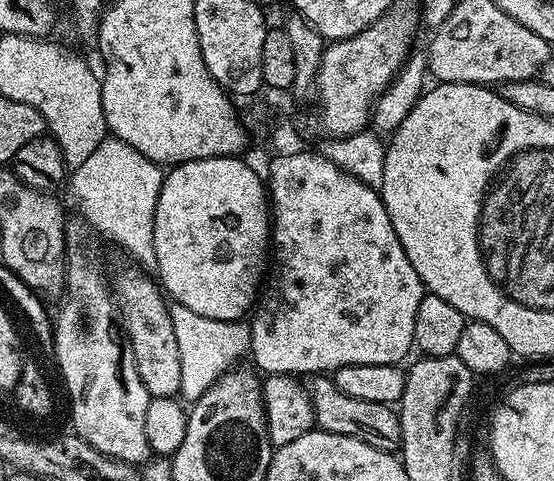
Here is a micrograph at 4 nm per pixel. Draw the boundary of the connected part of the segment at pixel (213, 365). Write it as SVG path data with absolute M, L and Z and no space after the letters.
M178 304L172 305L170 312L173 336L177 336L177 352L181 356L179 394L188 403L193 404L218 378L222 378L228 370L238 367L242 358L248 357L251 348L251 327L243 320L209 320L209 316L197 316L197 312L189 312L189 308Z

